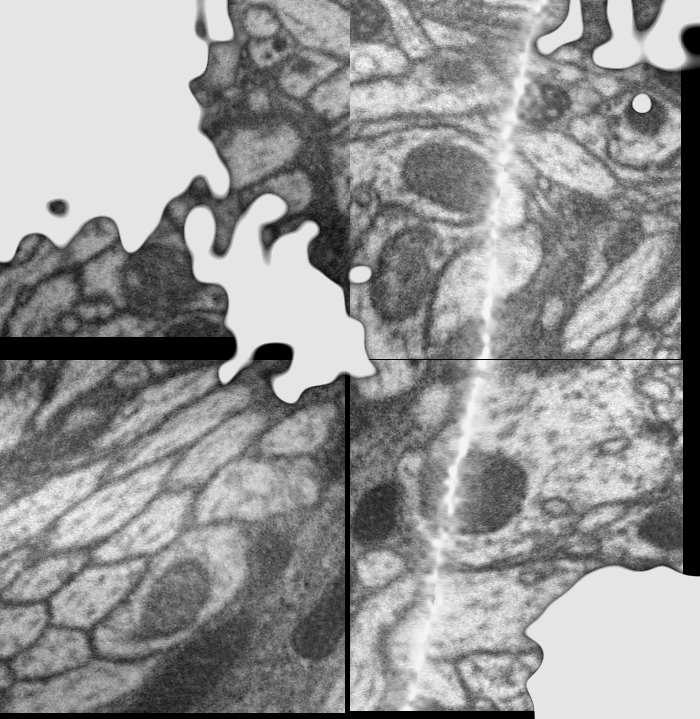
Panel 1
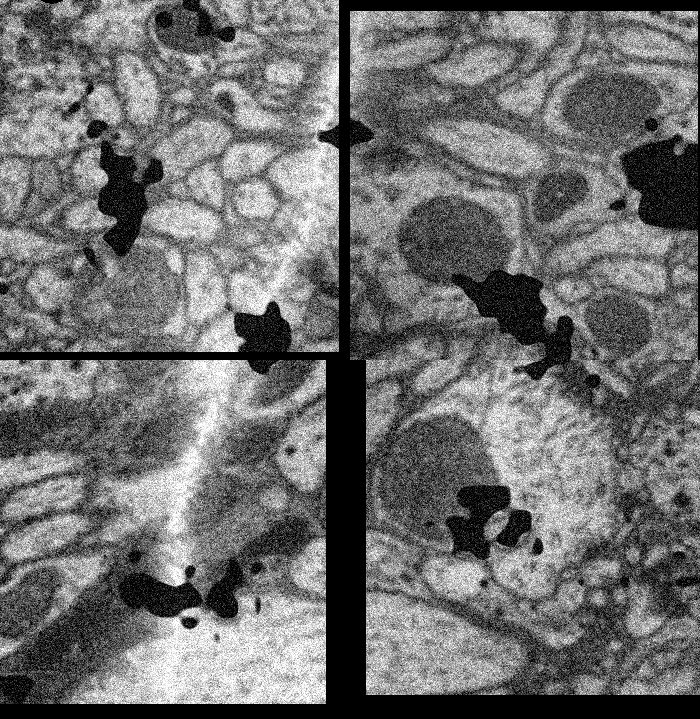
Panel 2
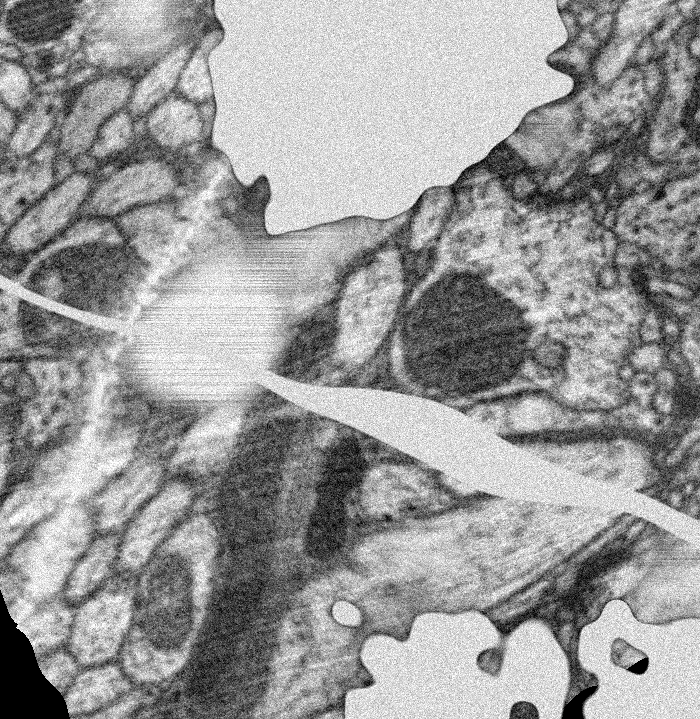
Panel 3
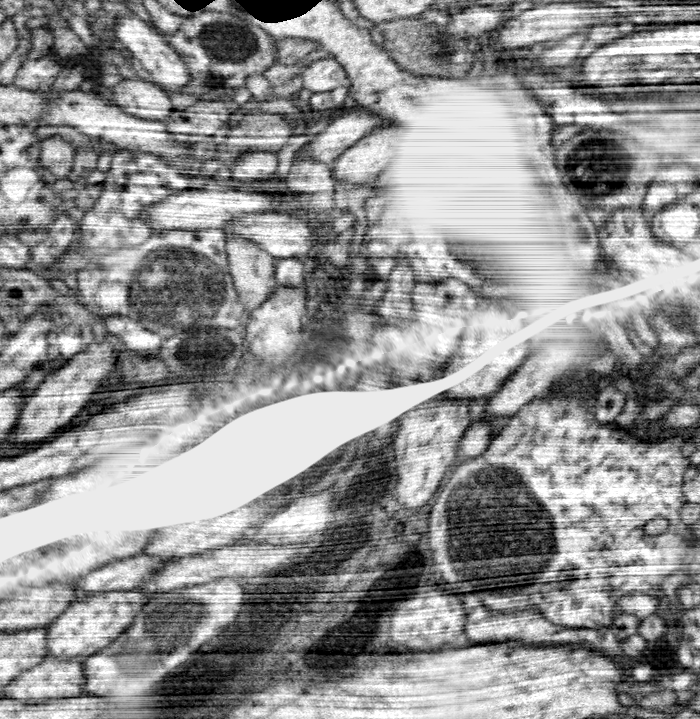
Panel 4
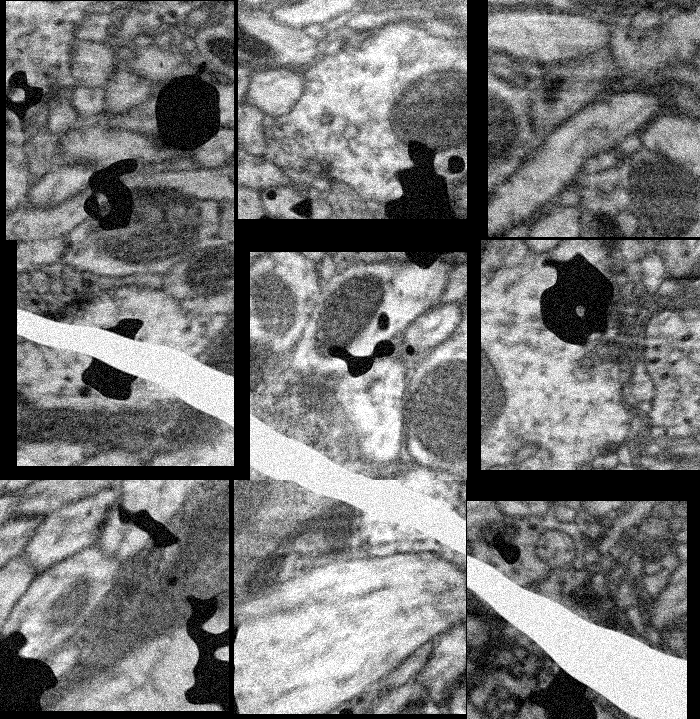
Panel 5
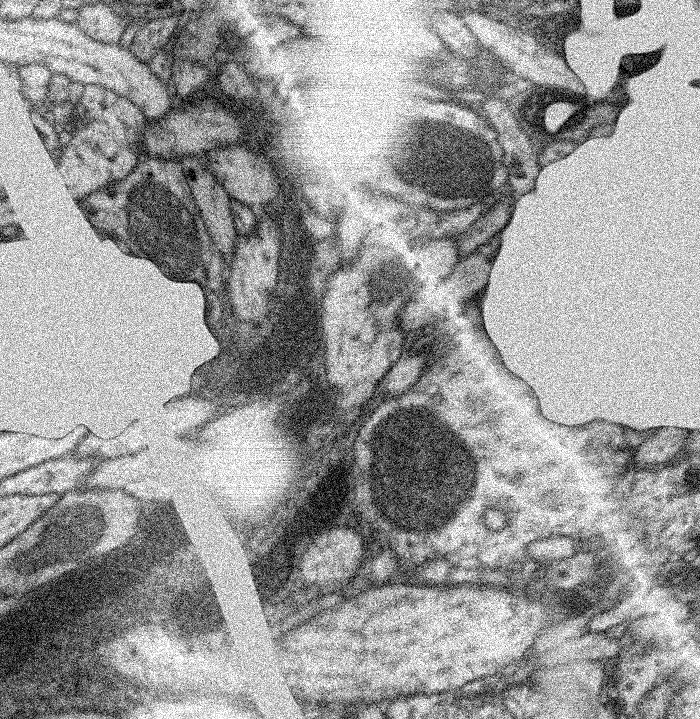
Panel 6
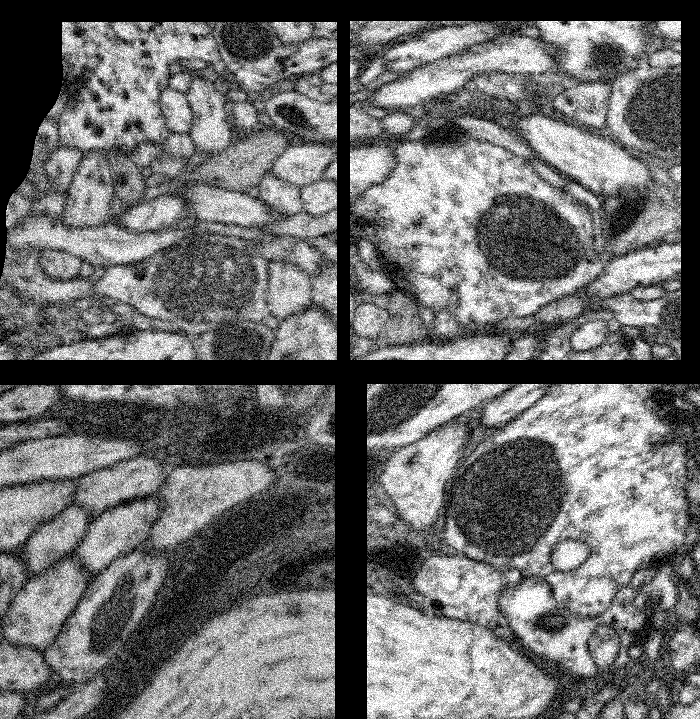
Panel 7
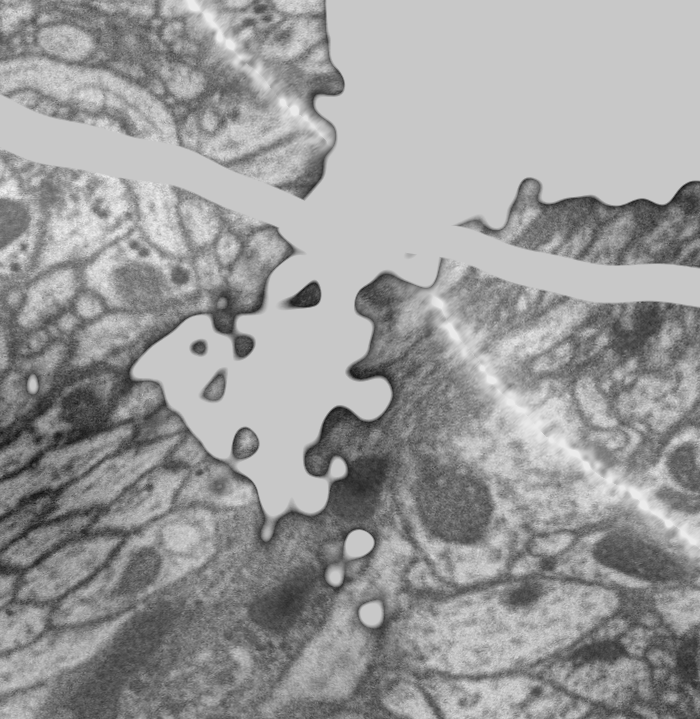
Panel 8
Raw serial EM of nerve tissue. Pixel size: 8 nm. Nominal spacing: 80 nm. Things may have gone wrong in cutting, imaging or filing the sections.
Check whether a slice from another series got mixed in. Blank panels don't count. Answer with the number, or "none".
none

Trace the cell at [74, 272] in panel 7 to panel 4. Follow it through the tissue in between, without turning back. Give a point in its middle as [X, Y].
[12, 253]

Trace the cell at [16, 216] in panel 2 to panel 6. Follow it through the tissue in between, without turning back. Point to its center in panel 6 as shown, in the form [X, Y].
[37, 79]

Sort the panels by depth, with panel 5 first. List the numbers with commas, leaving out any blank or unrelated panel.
5, 7, 2, 3, 4, 6, 1, 8

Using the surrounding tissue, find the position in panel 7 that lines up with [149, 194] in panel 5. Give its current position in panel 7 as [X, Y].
[214, 244]

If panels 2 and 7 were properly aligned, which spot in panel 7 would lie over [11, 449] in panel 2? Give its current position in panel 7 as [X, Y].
[107, 426]

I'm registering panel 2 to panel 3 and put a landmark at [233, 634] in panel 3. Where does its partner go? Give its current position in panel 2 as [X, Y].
[73, 648]

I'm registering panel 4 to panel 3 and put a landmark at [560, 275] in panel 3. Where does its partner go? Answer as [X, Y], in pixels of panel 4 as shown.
[612, 505]

